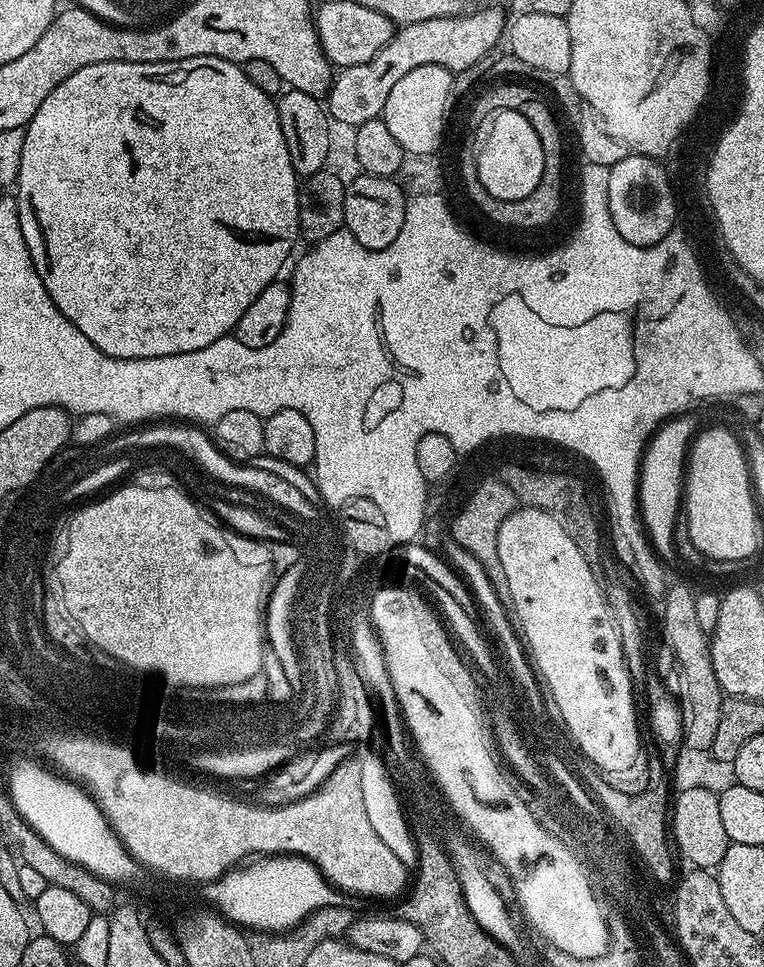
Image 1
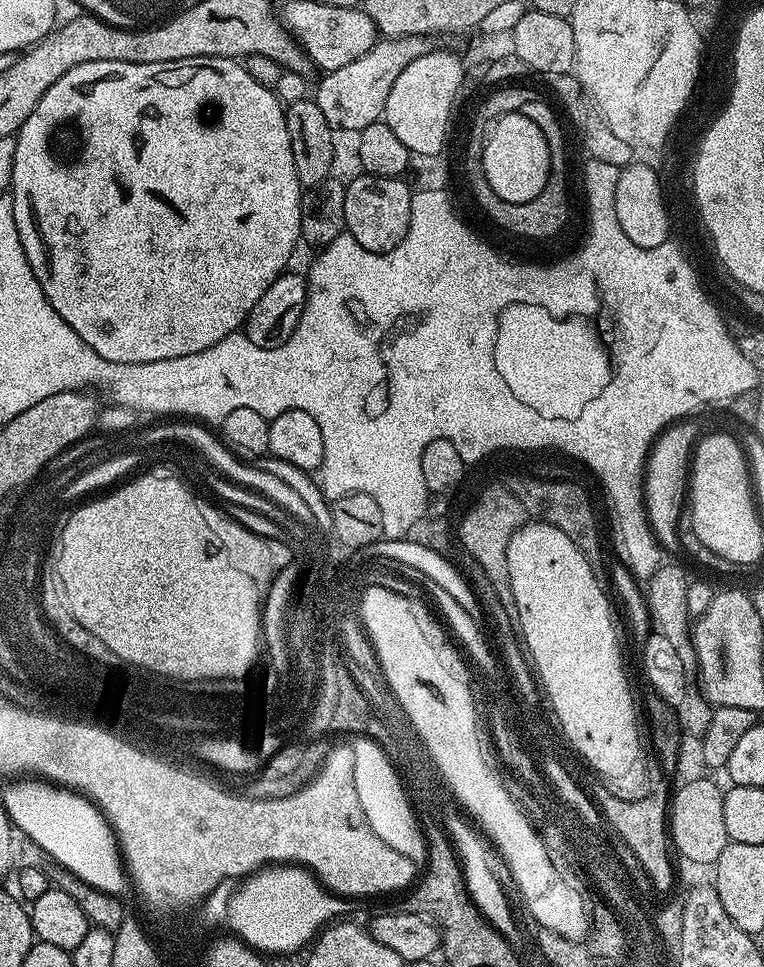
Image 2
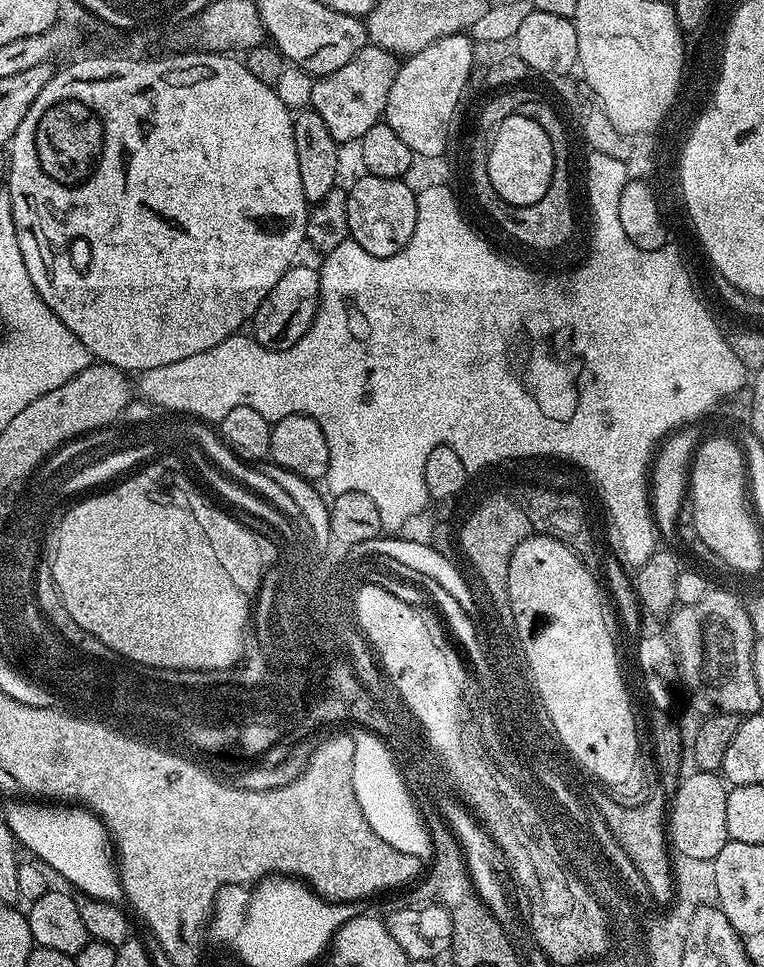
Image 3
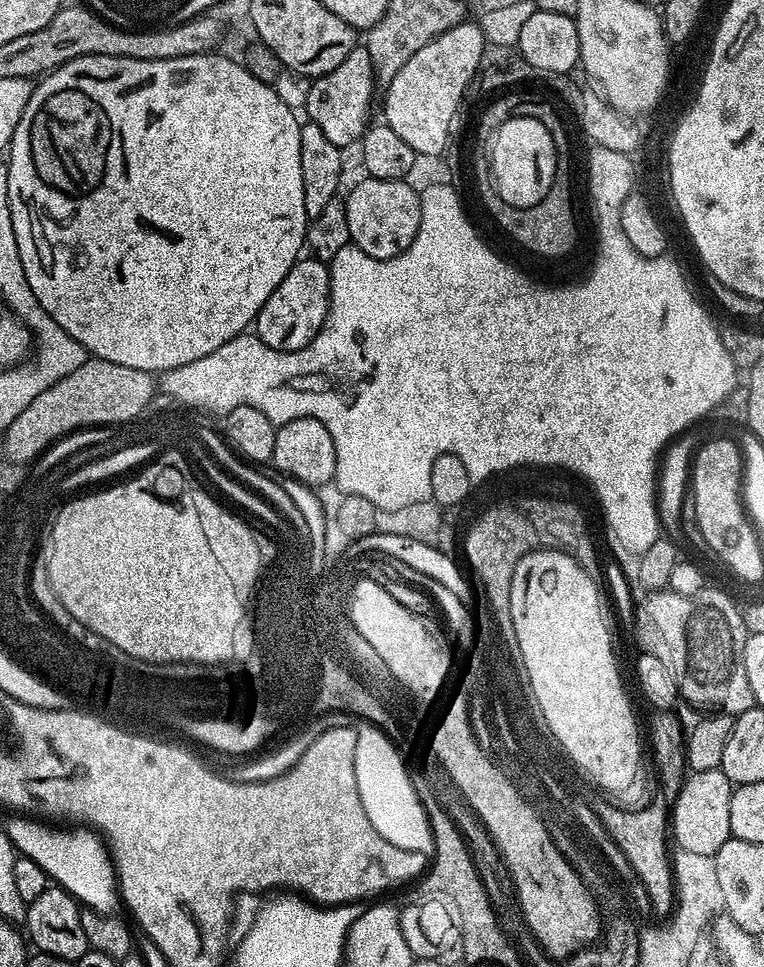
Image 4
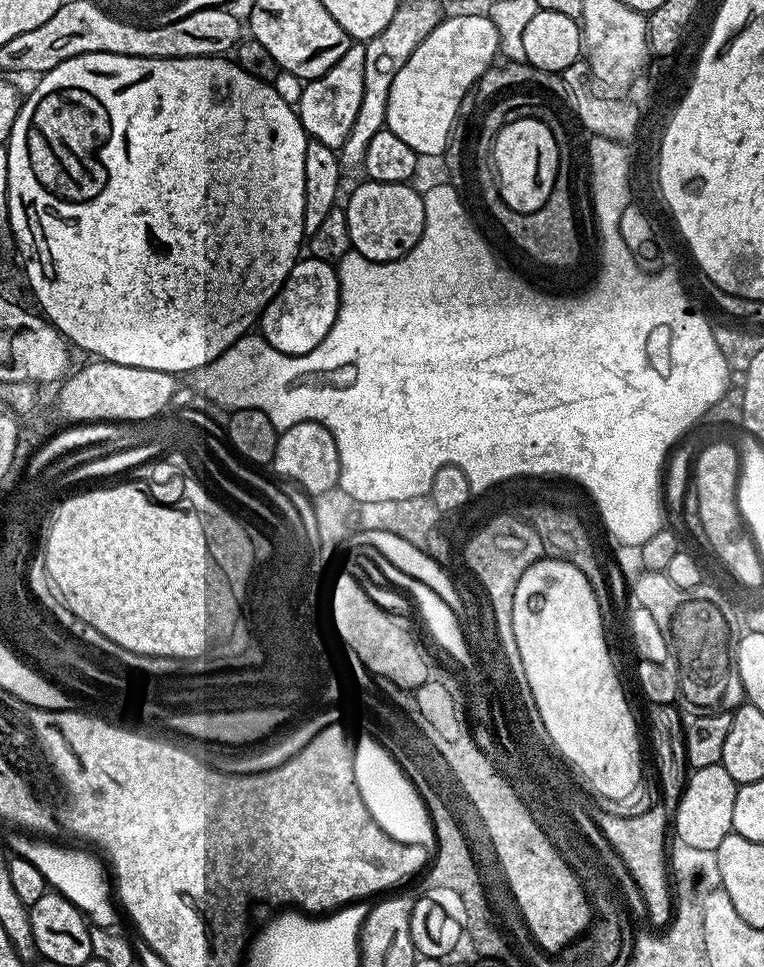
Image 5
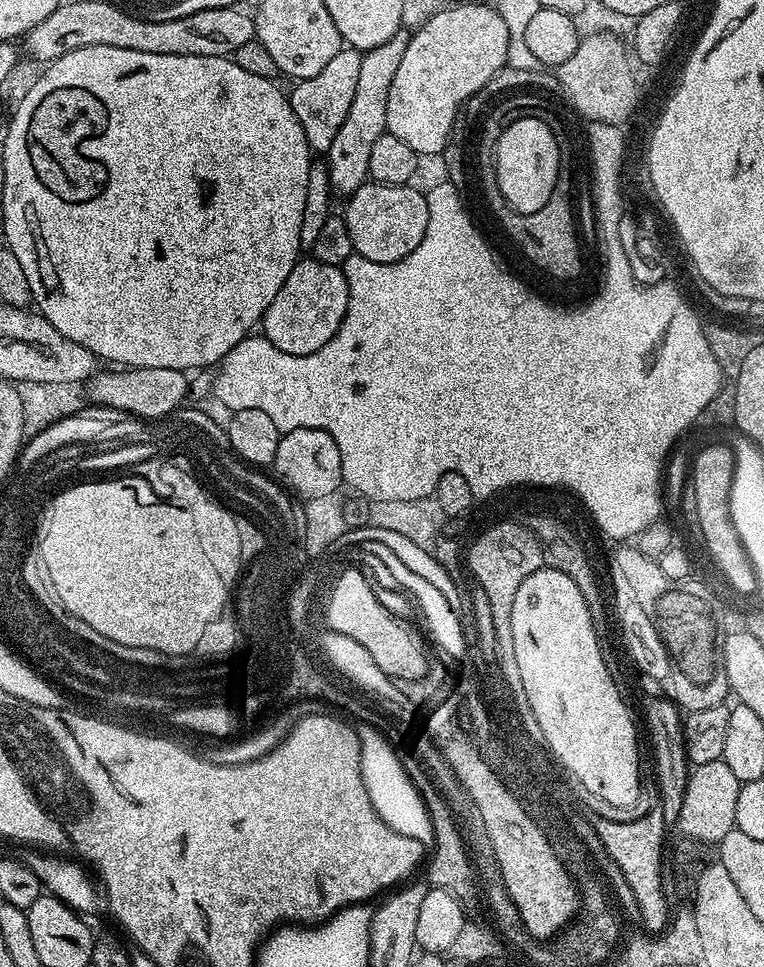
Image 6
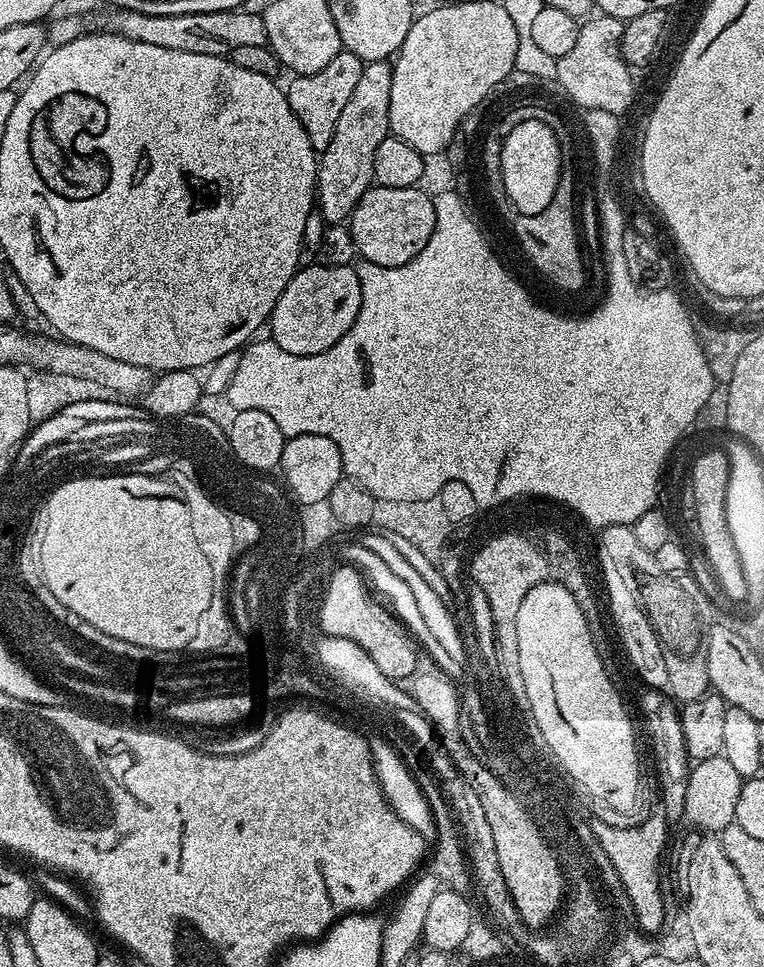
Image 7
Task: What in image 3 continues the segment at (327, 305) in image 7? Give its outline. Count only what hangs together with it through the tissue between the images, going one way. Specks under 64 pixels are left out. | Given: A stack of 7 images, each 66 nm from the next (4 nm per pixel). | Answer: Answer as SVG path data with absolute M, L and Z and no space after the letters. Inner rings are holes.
M297 262L291 268L286 270L286 274L282 274L282 278L278 278L278 283L274 286L274 290L270 290L270 294L266 294L266 298L258 306L258 310L252 316L250 321L250 332L256 341L263 348L273 348L274 350L282 350L294 346L306 334L306 330L310 330L310 326L316 317L316 311L320 305L320 274L315 267L307 268L303 262Z

